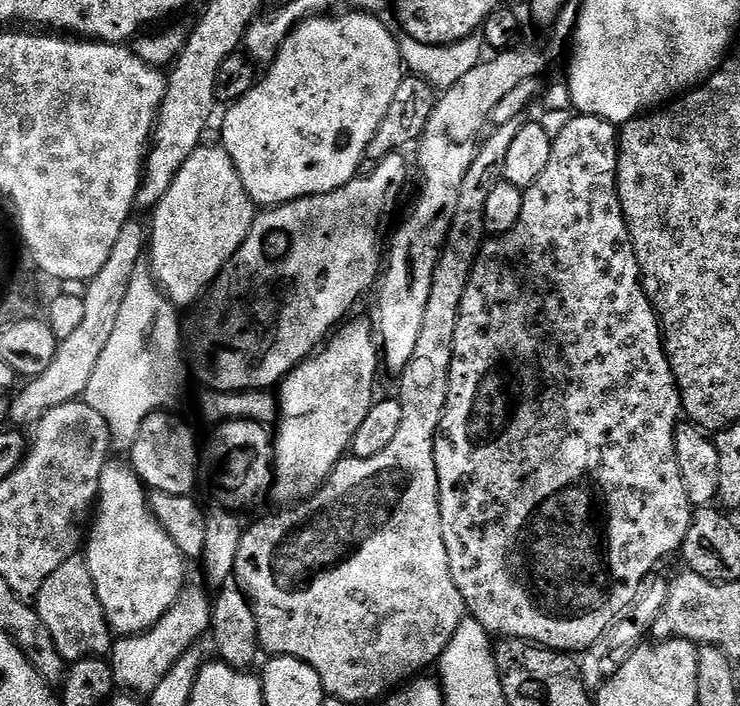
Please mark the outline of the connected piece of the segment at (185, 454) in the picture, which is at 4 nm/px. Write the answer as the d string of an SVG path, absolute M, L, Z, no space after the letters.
M153 411L145 417L130 449L130 463L133 471L149 489L186 496L193 491L196 480L198 484L198 444L196 448L191 426L171 416L170 412Z

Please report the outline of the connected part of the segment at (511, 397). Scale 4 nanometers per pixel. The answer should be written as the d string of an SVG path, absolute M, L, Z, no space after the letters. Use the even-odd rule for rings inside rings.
M573 115L573 120L568 120L560 128L560 133L555 133L552 142L550 162L546 162L546 170L538 174L538 178L523 189L524 201L522 202L522 214L509 232L497 235L489 239L480 249L480 256L476 265L472 268L470 282L466 286L466 294L462 294L462 306L458 310L458 326L454 326L454 350L450 362L450 378L448 379L448 397L444 403L444 413L440 419L440 430L436 434L434 446L434 466L438 476L438 490L440 491L440 518L442 520L442 542L446 544L446 554L450 562L450 574L454 578L454 586L464 599L465 609L475 614L485 632L496 638L513 636L519 640L527 640L539 644L541 648L555 648L558 652L569 654L586 650L602 634L613 627L612 624L632 603L644 584L644 579L660 564L663 556L671 552L679 553L684 546L686 530L690 530L694 505L686 494L686 482L682 482L682 470L676 453L676 425L682 416L680 402L680 387L676 385L676 379L672 373L672 367L668 361L668 352L664 348L664 334L660 327L660 318L656 314L656 308L652 299L644 290L644 281L640 274L640 263L636 257L636 251L632 245L632 235L628 232L628 223L624 221L624 211L620 205L620 195L616 189L616 167L620 161L620 146L618 143L617 125L604 120L601 116Z

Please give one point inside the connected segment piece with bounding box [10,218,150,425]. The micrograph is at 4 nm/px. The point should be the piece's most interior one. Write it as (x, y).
(65, 378)

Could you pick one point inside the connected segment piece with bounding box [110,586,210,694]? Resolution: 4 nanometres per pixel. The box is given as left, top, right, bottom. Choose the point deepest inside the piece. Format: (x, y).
(139, 662)

